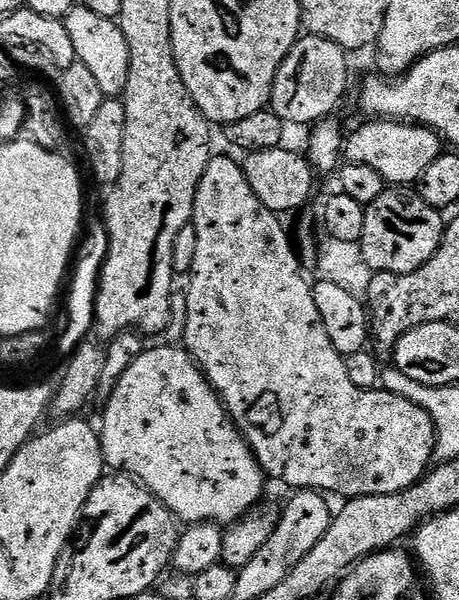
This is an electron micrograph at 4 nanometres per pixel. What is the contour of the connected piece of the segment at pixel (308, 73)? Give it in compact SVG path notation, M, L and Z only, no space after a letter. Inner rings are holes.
M310 34L297 39L274 77L270 110L285 125L315 125L320 120L329 118L335 112L332 110L343 101L344 90L348 87L347 58L349 56L344 48L329 39Z

